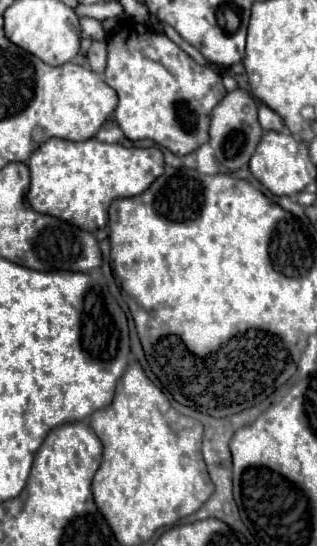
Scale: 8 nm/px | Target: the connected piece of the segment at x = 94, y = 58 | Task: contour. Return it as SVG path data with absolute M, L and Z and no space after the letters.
M94 40L88 50L88 62L94 72L104 72L106 68L106 56L108 56L108 42L106 40Z

